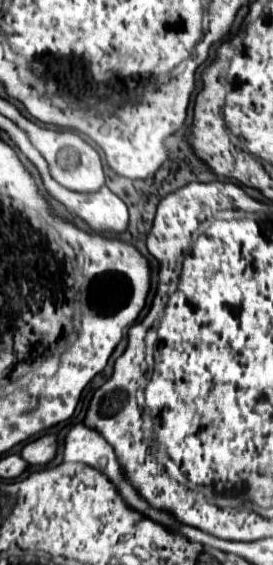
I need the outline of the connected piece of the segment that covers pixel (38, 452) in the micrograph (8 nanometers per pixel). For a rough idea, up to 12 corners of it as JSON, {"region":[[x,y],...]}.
{"region":[[46,434],[22,448],[28,464],[42,466],[54,460],[56,436]]}

